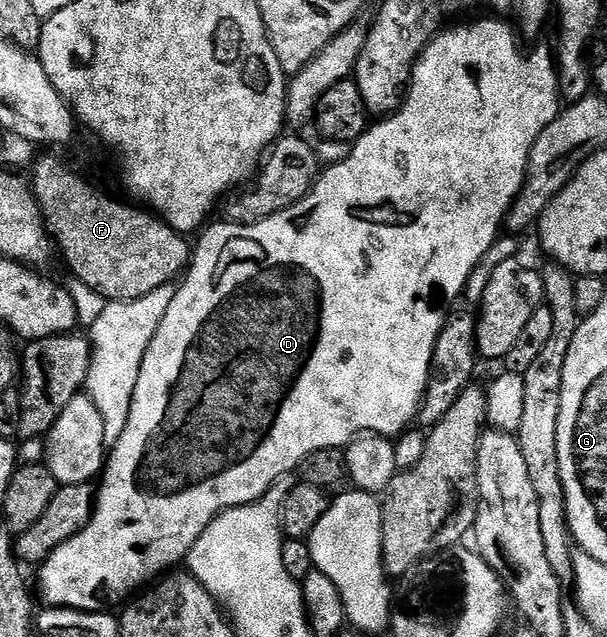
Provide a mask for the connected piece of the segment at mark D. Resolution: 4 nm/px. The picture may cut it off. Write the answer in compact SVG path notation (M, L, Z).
M490 19L490 20L494 20L494 21L474 21L474 22L472 22L472 23L471 23L471 25L458 25L458 26L456 26L456 27L455 27L455 29L450 29L450 28L451 28L451 27L446 27L446 28L443 28L443 30L442 30L442 32L441 32L441 33L439 33L439 34L438 34L438 36L437 36L437 37L433 37L433 38L432 38L432 39L431 39L431 41L430 41L430 42L429 42L429 43L428 43L428 44L427 44L427 45L426 45L426 49L425 49L425 51L423 51L423 53L421 53L421 54L420 54L420 56L418 56L418 62L416 62L416 63L415 63L415 65L414 65L414 72L413 72L413 73L411 73L411 75L410 75L410 83L409 83L409 86L408 86L408 92L407 92L407 93L406 93L406 94L405 94L405 97L404 97L404 104L403 104L403 105L402 105L402 106L401 106L401 108L399 108L399 109L398 109L398 110L397 110L397 111L395 111L395 112L393 112L393 113L391 113L391 114L389 114L389 115L386 115L386 116L383 116L383 117L382 117L382 118L381 118L381 119L378 119L378 120L375 120L375 121L378 121L378 122L376 122L376 123L375 123L375 125L374 125L374 122L373 122L373 124L371 124L371 125L370 125L370 126L369 126L369 128L367 128L367 130L366 130L366 133L365 133L365 135L364 135L364 136L363 136L363 137L362 137L362 138L361 138L361 139L359 139L359 140L358 140L358 141L355 141L355 142L353 142L353 144L351 144L351 146L350 146L350 154L349 154L349 155L348 155L348 157L347 157L347 158L346 158L346 159L344 159L344 161L343 161L343 162L336 162L336 163L334 163L334 164L331 164L331 165L330 165L330 166L329 166L329 167L326 167L326 168L323 168L323 169L322 169L322 170L321 170L321 172L319 172L319 174L318 174L318 176L317 176L317 178L316 178L316 180L315 180L315 182L314 182L314 184L313 184L313 185L311 185L311 187L310 187L310 189L309 189L309 191L307 191L307 193L306 193L306 194L305 194L305 195L303 195L303 196L302 196L302 197L301 197L301 198L300 198L300 199L299 199L299 200L298 200L298 201L297 201L297 202L296 202L296 204L294 204L294 205L293 205L293 206L292 206L292 207L288 207L288 208L287 208L287 209L285 209L285 210L284 210L284 211L280 211L280 212L279 212L279 213L277 213L277 214L276 214L276 215L272 215L272 216L271 216L271 217L269 217L269 218L268 218L268 219L264 219L264 220L263 220L263 221L261 221L261 222L260 222L260 223L256 223L256 224L255 224L255 225L235 225L235 224L233 224L233 223L221 223L221 224L222 224L222 225L214 225L214 226L212 226L212 225L213 225L213 224L211 224L211 225L210 225L210 226L209 226L209 227L206 227L206 228L203 228L203 229L202 229L202 230L201 230L201 233L200 233L200 236L202 236L202 238L200 238L200 239L199 239L199 241L198 241L198 245L197 245L197 241L196 241L196 244L195 244L195 245L194 245L194 246L193 246L193 249L192 249L192 260L191 260L191 262L190 262L190 264L189 264L189 266L188 266L188 268L187 268L187 270L186 270L186 272L185 272L185 274L184 274L184 280L183 280L183 281L182 281L182 282L181 282L181 284L179 284L179 285L178 285L178 286L177 286L177 293L176 293L176 295L175 295L175 298L174 298L174 299L172 299L172 303L171 303L171 306L170 306L170 307L168 307L168 311L167 311L167 314L166 314L166 315L164 315L164 319L163 319L163 321L162 321L162 322L161 322L161 323L160 323L160 325L159 325L159 329L158 329L158 330L157 330L157 331L156 331L156 335L155 335L155 338L154 338L154 339L152 339L152 343L151 343L151 346L150 346L150 347L148 347L148 351L147 351L147 354L146 354L146 355L144 355L144 361L143 361L143 366L142 366L142 368L140 368L140 375L139 375L139 382L138 382L138 383L137 383L137 384L136 384L136 391L135 391L135 394L134 394L134 395L132 395L132 403L131 403L131 411L130 411L130 412L128 412L128 419L127 419L127 426L126 426L126 427L124 427L124 431L123 431L123 434L122 434L122 435L120 435L120 439L119 439L119 441L118 441L118 442L116 442L116 444L115 444L115 445L114 445L114 446L113 446L113 447L112 447L112 448L111 448L111 449L110 449L110 450L109 450L109 453L108 453L108 460L107 460L107 461L106 461L106 462L105 462L105 465L104 465L104 472L103 472L103 473L102 473L102 474L101 474L101 477L100 477L100 482L101 482L101 481L102 481L102 489L101 489L101 485L100 485L100 488L99 488L99 489L98 489L98 490L97 490L97 493L96 493L96 500L95 500L95 503L94 503L94 513L93 513L93 514L92 514L92 516L90 516L90 522L88 522L88 523L87 523L87 524L86 524L86 526L85 526L85 527L83 527L83 529L82 529L82 530L80 530L80 531L79 531L79 532L78 532L78 534L77 534L77 535L76 535L76 536L75 536L75 537L73 537L73 538L72 538L72 539L68 539L68 543L64 543L64 544L63 544L63 545L61 545L61 546L60 546L60 547L56 547L56 551L55 551L55 552L54 552L54 554L52 554L52 555L51 555L51 557L50 557L50 558L49 558L49 559L47 559L47 560L46 560L46 561L44 561L44 562L42 562L42 564L41 564L41 566L40 566L40 568L39 568L39 569L38 569L38 570L37 570L37 573L38 573L38 572L39 572L39 573L38 573L38 589L39 589L39 591L40 591L40 592L42 592L42 597L43 597L43 599L44 599L44 600L46 600L46 602L45 602L45 604L46 604L46 605L47 605L47 606L50 606L50 607L65 607L65 608L68 608L68 609L79 609L79 610L80 610L80 611L84 611L84 612L85 612L85 613L100 613L100 612L103 612L103 611L106 611L106 610L109 610L109 609L110 609L110 608L111 608L111 607L114 607L114 606L110 606L110 605L118 605L118 604L119 604L119 605L118 605L118 606L121 606L121 605L122 605L122 604L123 604L123 602L125 602L125 601L126 601L126 600L127 600L127 598L129 598L129 597L130 597L130 596L131 596L131 595L134 595L134 594L137 594L137 593L138 593L138 592L139 592L139 590L141 590L141 589L142 589L142 588L143 588L143 587L146 587L146 586L149 586L149 585L150 585L150 584L151 584L151 582L153 582L153 581L154 581L154 580L155 580L155 579L158 579L158 578L161 578L161 577L162 577L162 576L163 576L163 574L165 574L165 573L166 573L166 572L167 572L167 570L166 570L166 571L165 571L165 569L166 569L166 568L168 568L168 567L169 567L169 565L178 565L178 564L180 564L180 563L181 563L181 561L182 561L182 564L183 564L183 562L185 562L185 561L186 561L186 560L187 560L187 558L189 558L189 555L190 555L190 548L191 548L191 547L192 547L192 546L193 546L193 545L194 545L194 544L195 544L195 543L196 543L196 539L200 539L200 535L201 535L201 534L202 534L202 532L203 532L203 531L204 531L204 530L206 530L206 528L207 528L207 527L208 527L208 526L209 526L209 525L211 525L211 524L212 524L212 523L213 523L213 522L214 522L214 521L215 521L215 520L216 520L216 519L217 519L217 518L218 518L218 517L219 517L219 516L220 516L220 515L221 515L221 513L226 513L226 512L228 512L228 511L229 511L229 510L230 510L230 509L235 509L235 508L236 508L236 507L240 507L240 506L241 506L241 505L251 505L251 504L252 504L252 503L253 503L253 502L254 502L254 501L259 501L259 499L260 499L260 498L262 498L262 497L263 497L263 495L265 495L265 493L266 493L266 492L267 492L267 491L268 491L268 490L270 490L270 489L271 489L271 488L272 488L272 486L274 486L274 485L275 485L275 484L276 484L276 482L278 482L278 480L280 480L280 478L281 478L281 477L282 477L282 476L284 476L284 475L285 475L285 473L294 473L294 472L295 472L295 470L297 470L297 469L298 469L298 468L299 468L299 466L301 466L301 463L302 463L302 461L303 461L303 459L304 459L304 458L305 458L305 457L307 457L307 456L308 456L308 455L312 455L312 451L320 451L320 450L321 450L321 449L342 449L342 448L343 448L343 447L345 447L345 446L347 446L347 445L349 445L349 444L350 444L350 442L351 442L351 441L353 441L353 440L355 440L355 438L357 438L357 437L358 437L358 436L359 436L359 435L377 435L377 436L379 436L379 437L388 437L388 438L391 438L391 439L394 439L394 438L397 438L397 437L398 437L398 436L399 436L399 435L401 435L401 434L403 434L403 433L405 433L405 432L407 432L407 430L409 430L409 429L410 429L410 428L411 428L411 426L413 426L413 425L410 425L410 424L412 424L412 423L413 423L413 421L414 421L414 416L416 416L416 415L417 415L417 413L418 413L418 408L420 408L420 407L421 407L421 405L422 405L422 401L423 401L423 405L424 405L424 398L425 398L425 397L426 397L426 396L427 396L427 393L428 393L428 386L429 386L429 384L430 384L430 382L431 382L431 380L430 380L430 364L431 364L431 363L432 363L432 355L433 355L433 354L434 354L434 348L435 348L435 347L436 347L436 339L437 339L437 338L438 338L438 336L439 336L439 335L440 335L440 331L441 331L441 330L442 330L442 325L443 325L443 323L445 323L445 321L446 321L446 319L447 319L447 316L448 316L448 308L447 308L447 309L446 309L446 305L445 305L445 301L446 301L446 300L450 300L450 301L454 301L454 300L456 300L456 299L457 299L457 297L459 297L459 298L461 298L461 297L462 297L462 296L463 296L463 294L465 294L465 291L466 291L466 284L467 284L467 283L468 283L468 279L469 279L469 278L470 278L470 276L471 276L471 275L472 275L472 271L473 271L473 270L474 270L474 268L475 268L475 267L476 267L476 263L480 263L480 259L484 259L484 255L488 255L488 247L492 247L492 243L493 243L493 242L494 242L494 241L496 241L496 240L498 240L498 238L499 238L499 236L500 236L500 234L501 234L501 233L502 233L502 232L503 232L503 229L504 229L504 222L505 222L505 221L506 221L506 220L507 220L507 217L508 217L508 214L509 214L509 211L510 211L510 207L511 207L511 205L513 205L513 203L514 203L514 200L515 200L515 199L517 199L517 198L518 198L518 193L519 193L519 192L520 192L520 191L521 191L521 190L522 190L522 185L523 185L523 184L524 184L524 182L525 182L525 181L526 181L526 171L527 171L527 169L529 169L529 168L530 168L530 152L531 152L531 151L532 151L532 147L533 147L533 146L534 146L534 144L535 144L535 143L536 143L536 139L537 139L537 138L538 138L538 136L539 136L539 135L540 135L540 131L541 131L541 130L542 130L542 128L544 128L544 127L545 127L545 125L547 125L547 124L548 124L548 123L552 123L552 122L553 122L553 121L554 121L554 120L555 120L555 119L557 119L557 118L558 118L558 115L559 115L559 112L560 112L560 90L559 90L559 87L558 87L558 66L557 66L557 64L556 64L556 57L555 57L555 54L554 54L554 53L553 53L553 52L551 52L551 50L550 50L550 53L549 53L549 51L548 51L548 50L546 50L546 49L534 49L534 50L532 50L532 51L531 51L531 53L522 53L522 49L521 49L521 47L520 47L520 46L518 46L518 41L519 41L519 42L520 42L520 37L519 37L519 34L518 34L518 33L517 33L517 32L515 32L515 30L514 30L514 29L513 29L513 28L512 28L512 25L511 25L511 22L510 22L510 21L509 21L509 20L506 20L506 19Z

